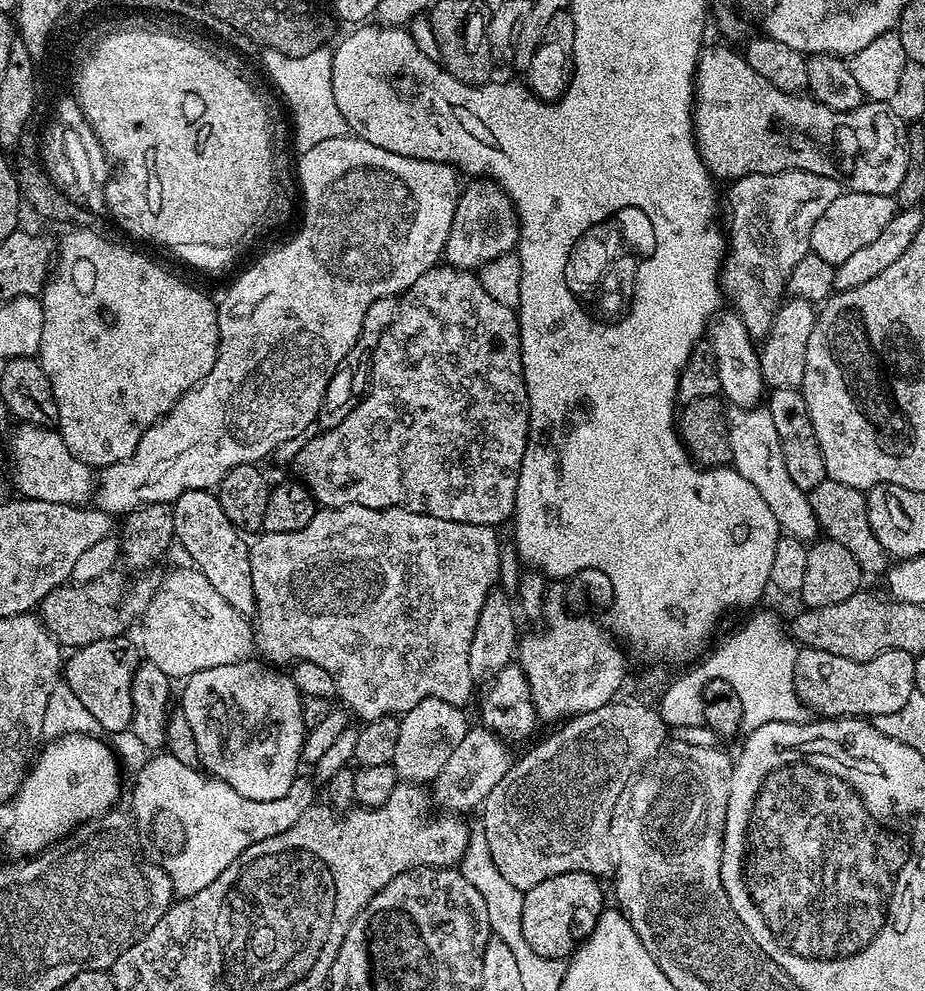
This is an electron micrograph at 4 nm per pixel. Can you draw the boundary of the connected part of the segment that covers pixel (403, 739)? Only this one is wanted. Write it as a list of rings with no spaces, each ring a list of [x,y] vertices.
[[[426,698],[414,706],[414,710],[403,713],[398,732],[398,743],[394,750],[392,764],[401,781],[409,784],[427,785],[436,779],[436,775],[446,766],[454,746],[466,738],[470,721],[464,717],[463,707],[442,702],[438,698]]]

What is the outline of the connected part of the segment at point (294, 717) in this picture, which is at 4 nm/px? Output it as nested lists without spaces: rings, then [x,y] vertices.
[[[249,658],[196,672],[187,677],[183,684],[182,710],[186,714],[186,722],[190,722],[190,730],[194,730],[194,742],[198,742],[203,771],[238,790],[242,798],[254,798],[254,802],[282,798],[282,794],[286,794],[286,790],[290,790],[290,786],[298,779],[299,772],[296,771],[302,765],[306,731],[302,718],[304,702],[291,675],[284,673],[283,676],[275,667]]]

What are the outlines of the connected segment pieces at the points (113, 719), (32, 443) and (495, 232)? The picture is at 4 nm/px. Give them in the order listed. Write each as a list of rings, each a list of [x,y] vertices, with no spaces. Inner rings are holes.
[[[127,635],[106,638],[98,642],[90,642],[86,646],[75,649],[71,653],[72,661],[65,663],[62,668],[62,680],[78,694],[78,702],[94,714],[97,725],[101,729],[105,728],[108,732],[125,732],[127,733],[132,727],[132,679],[136,673],[136,667],[142,662],[142,652],[135,643],[128,641]]]
[[[23,422],[15,425],[8,440],[8,460],[12,463],[12,480],[21,497],[42,502],[83,505],[93,495],[94,472],[66,446],[56,428],[40,428]]]
[[[476,178],[468,183],[463,185],[460,201],[456,203],[443,259],[454,268],[479,270],[486,262],[509,255],[519,245],[520,217],[512,199],[494,180]]]

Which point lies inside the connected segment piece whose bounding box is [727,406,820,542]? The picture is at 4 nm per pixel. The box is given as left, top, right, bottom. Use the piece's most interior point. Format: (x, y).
(756, 449)

